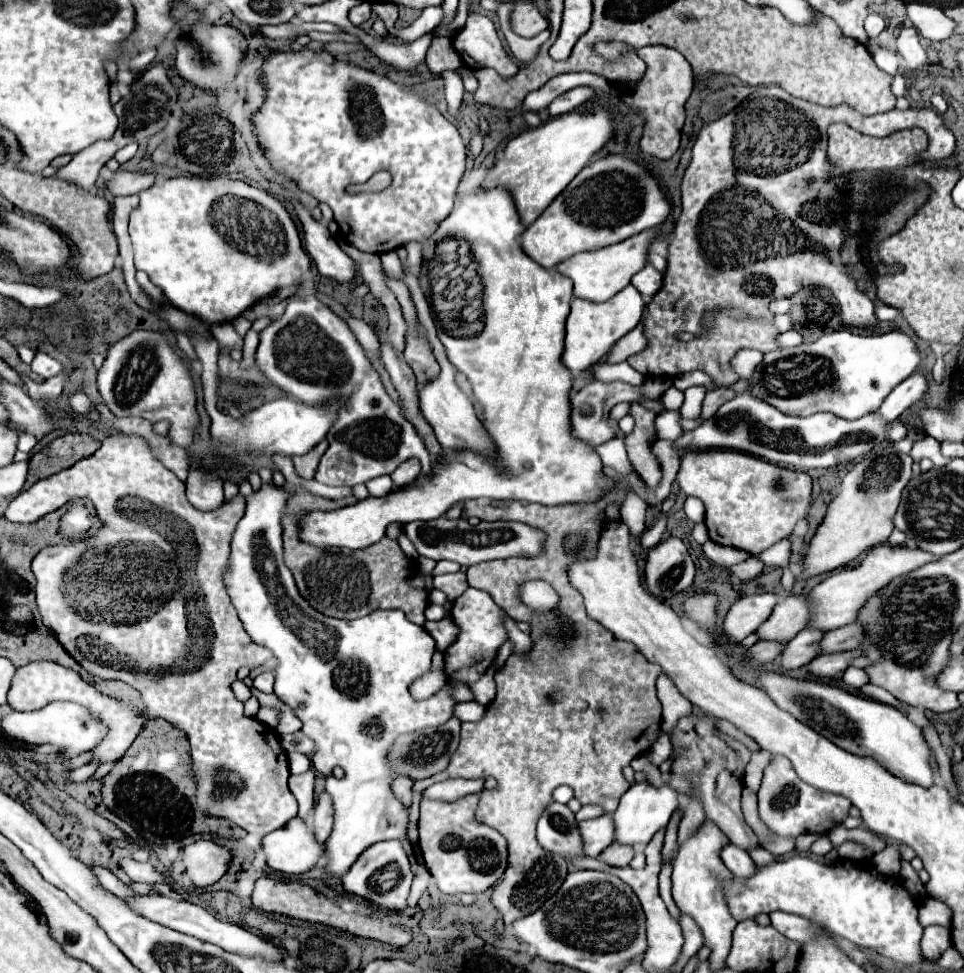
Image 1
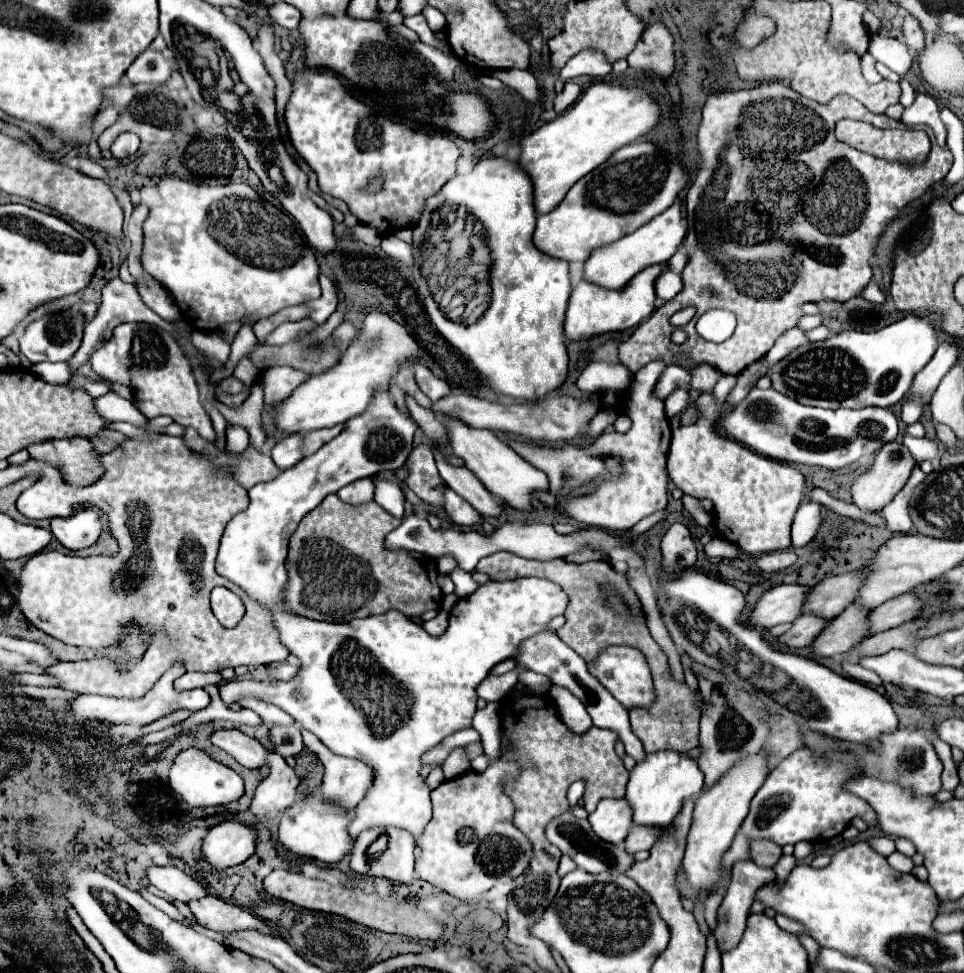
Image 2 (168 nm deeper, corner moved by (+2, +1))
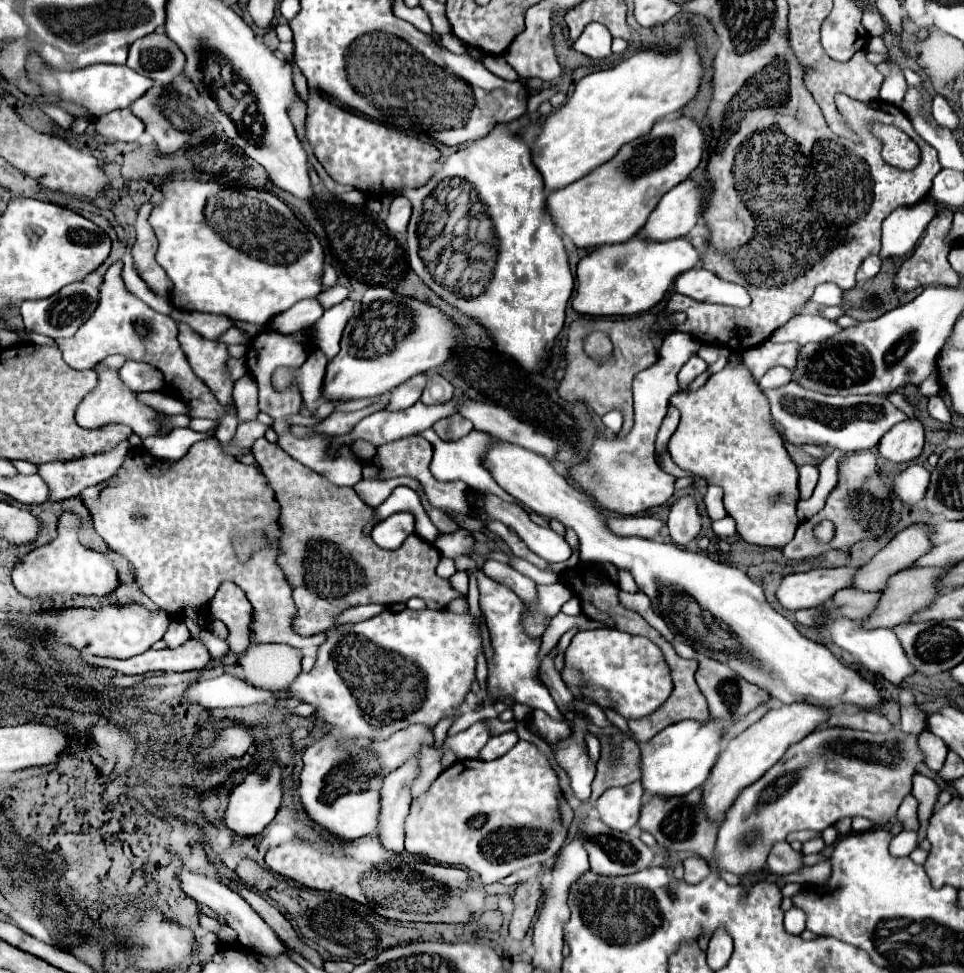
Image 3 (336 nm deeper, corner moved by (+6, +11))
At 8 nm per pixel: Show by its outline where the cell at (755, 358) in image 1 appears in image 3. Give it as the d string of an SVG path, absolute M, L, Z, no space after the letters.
M796 315L788 319L780 329L776 329L770 341L776 341L776 343L794 341L798 345L806 345L810 341L824 341L838 331L840 327L834 325L834 321L828 321L816 315Z

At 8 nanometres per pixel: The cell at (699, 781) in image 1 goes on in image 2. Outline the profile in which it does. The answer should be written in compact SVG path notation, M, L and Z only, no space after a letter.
M752 841L752 861L760 867L774 867L782 855L782 847L772 841Z

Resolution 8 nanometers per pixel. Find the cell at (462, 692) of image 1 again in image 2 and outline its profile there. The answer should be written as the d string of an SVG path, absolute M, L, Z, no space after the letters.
M518 665L514 671L506 673L506 675L500 675L500 677L494 677L494 675L488 675L484 679L484 683L479 685L476 689L479 698L486 699L486 701L496 701L496 699L504 699L506 693L518 683L518 675L526 671L522 665Z

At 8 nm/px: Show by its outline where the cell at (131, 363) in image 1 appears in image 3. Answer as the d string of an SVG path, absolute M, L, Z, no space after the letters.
M122 261L114 263L106 275L104 283L100 287L100 299L98 307L92 313L92 317L78 329L76 337L72 339L58 339L58 347L64 355L64 361L74 369L92 369L98 361L102 361L108 355L124 355L128 361L140 361L156 367L164 375L166 393L178 397L188 407L188 417L202 417L202 419L220 419L220 425L216 431L216 438L221 443L230 443L238 427L236 417L224 415L222 405L216 401L216 397L210 393L210 389L194 375L190 369L186 355L182 353L178 345L178 325L172 317L160 315L152 311L146 303L142 303L138 297L130 295L124 289L124 281L120 277Z

